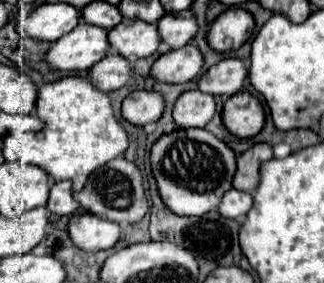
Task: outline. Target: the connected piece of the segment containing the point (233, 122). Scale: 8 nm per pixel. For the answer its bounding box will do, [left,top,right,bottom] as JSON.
[222,91,264,137]

